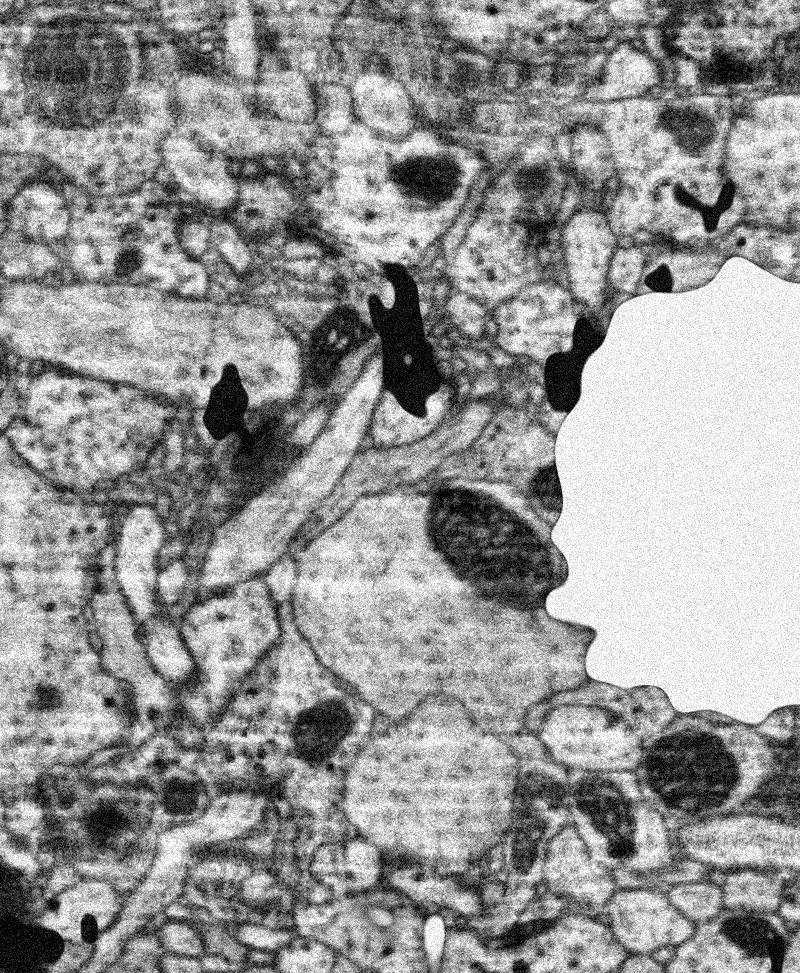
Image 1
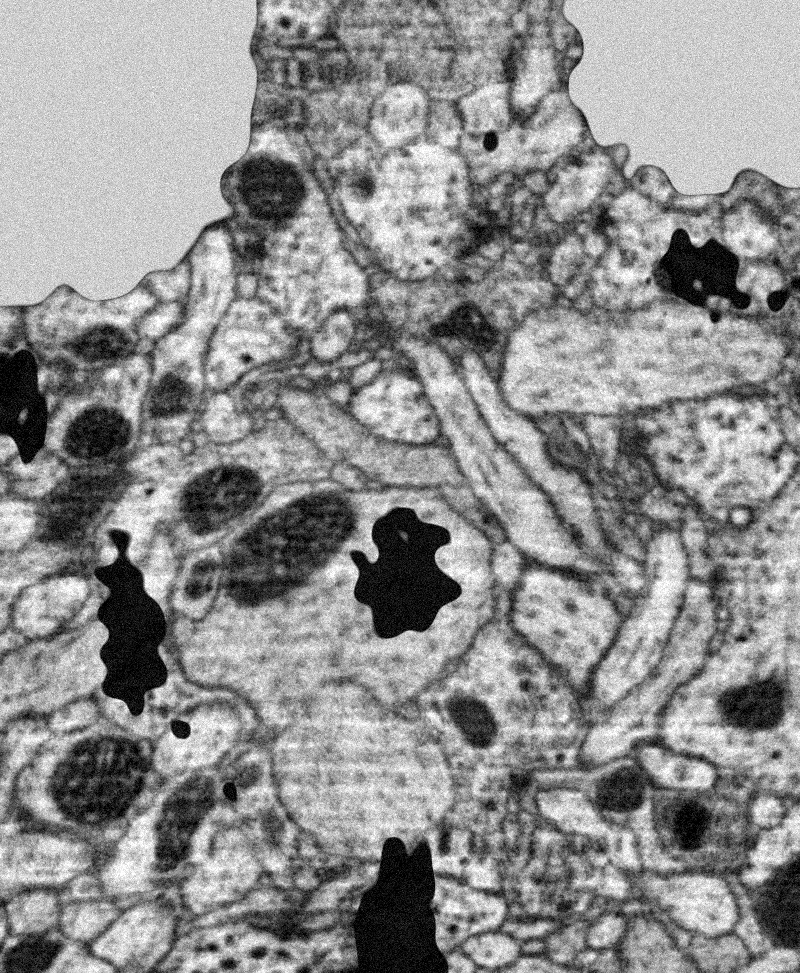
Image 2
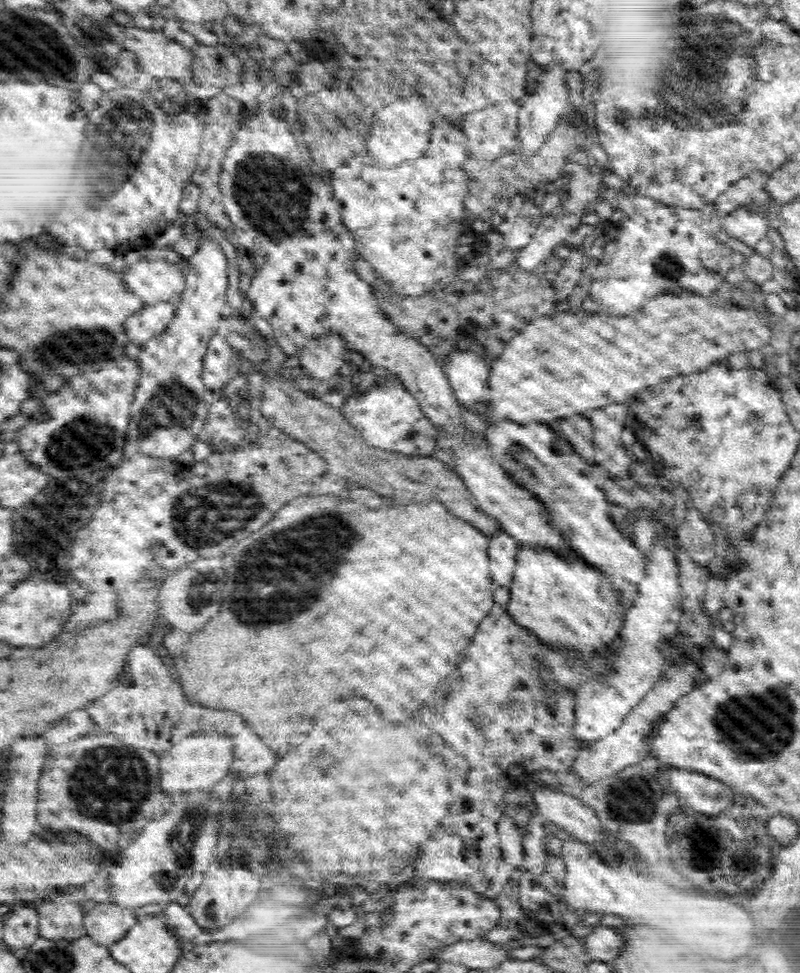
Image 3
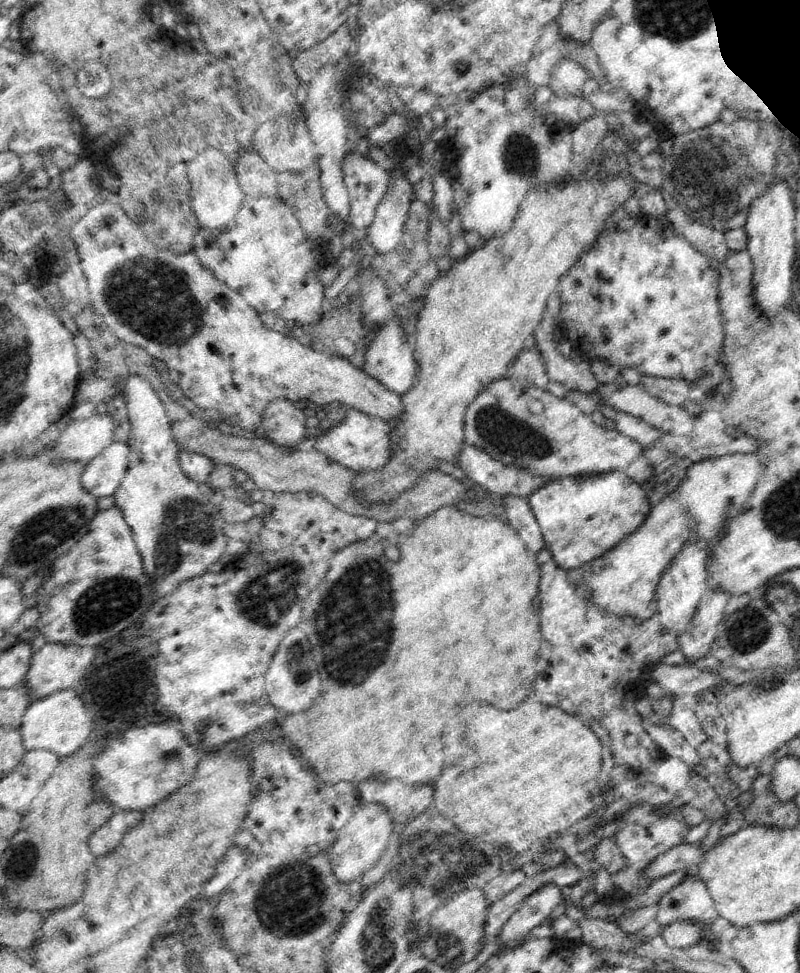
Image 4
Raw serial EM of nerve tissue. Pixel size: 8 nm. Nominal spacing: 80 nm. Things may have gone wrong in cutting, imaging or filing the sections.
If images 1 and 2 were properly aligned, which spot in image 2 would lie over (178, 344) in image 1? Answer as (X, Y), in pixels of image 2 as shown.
(626, 352)

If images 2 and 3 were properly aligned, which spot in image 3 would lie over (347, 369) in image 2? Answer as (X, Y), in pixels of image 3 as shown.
(343, 378)

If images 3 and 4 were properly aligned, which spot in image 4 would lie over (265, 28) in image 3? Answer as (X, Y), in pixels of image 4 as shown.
(54, 149)

